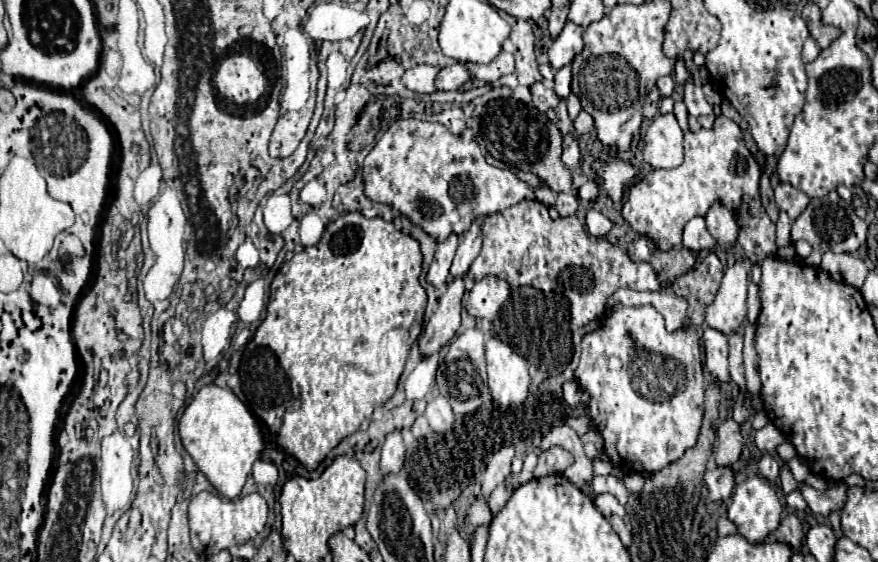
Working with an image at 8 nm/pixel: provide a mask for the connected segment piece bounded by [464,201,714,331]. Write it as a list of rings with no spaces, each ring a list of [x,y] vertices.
[[[520,201],[504,211],[492,213],[484,221],[482,251],[466,273],[464,281],[470,290],[486,275],[506,279],[512,289],[532,285],[542,291],[562,291],[570,299],[570,328],[574,331],[601,318],[606,312],[606,299],[622,289],[632,291],[673,291],[688,299],[690,325],[702,325],[706,307],[714,301],[714,293],[704,291],[704,261],[664,287],[650,263],[634,263],[626,251],[606,239],[588,235],[578,217],[550,219],[548,207],[538,201]]]

